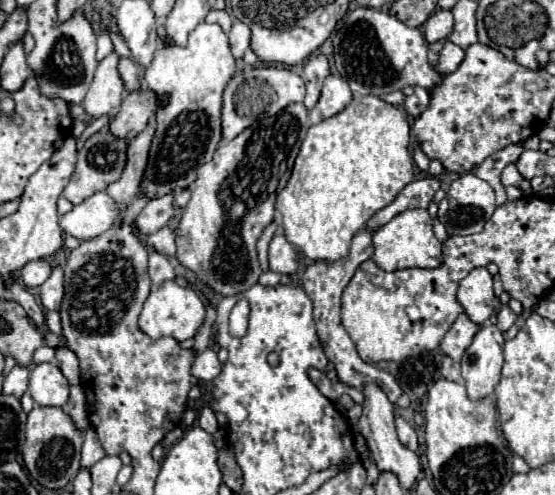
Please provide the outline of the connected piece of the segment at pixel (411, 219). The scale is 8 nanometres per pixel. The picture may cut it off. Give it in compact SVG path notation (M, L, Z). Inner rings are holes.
M409 209L393 217L387 225L375 231L373 247L375 247L373 259L385 271L397 271L397 269L409 269L409 267L435 269L443 261L441 243L433 233L433 221L427 209Z

